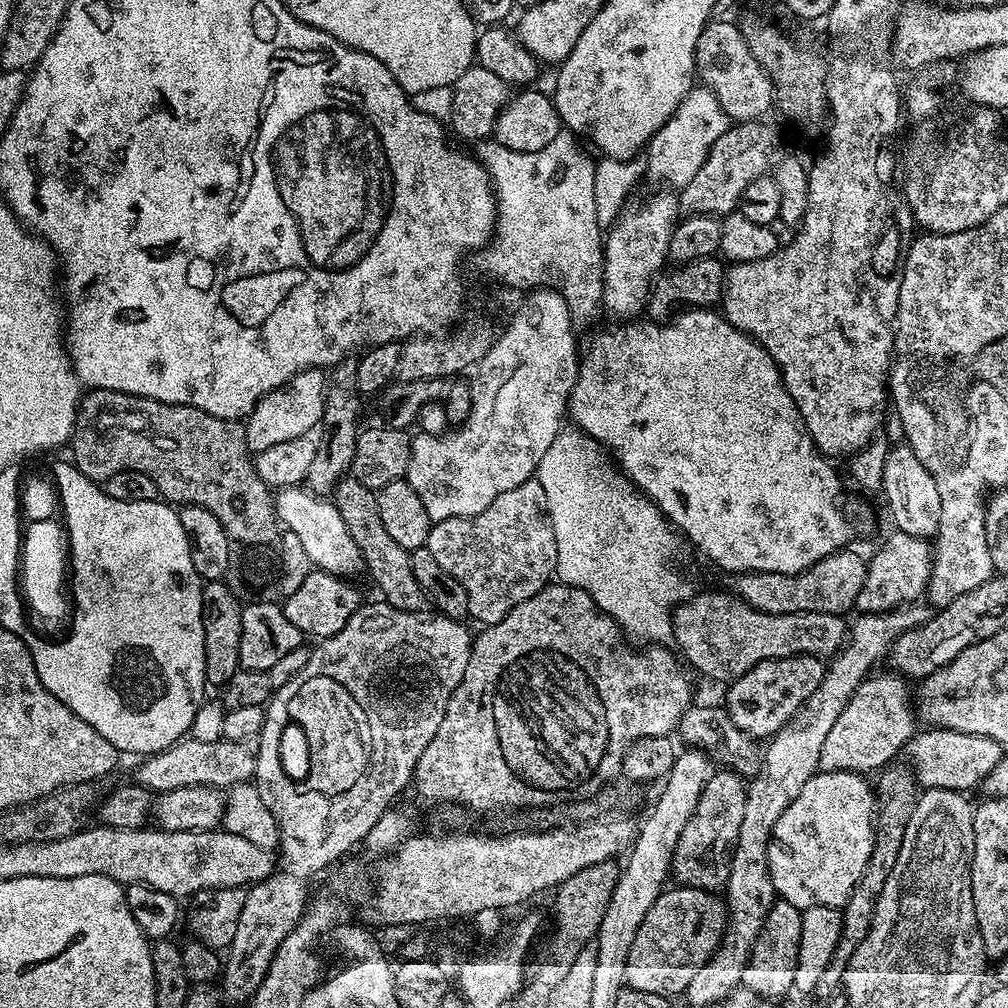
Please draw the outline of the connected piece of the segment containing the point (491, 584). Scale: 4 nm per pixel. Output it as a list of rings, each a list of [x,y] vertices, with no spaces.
[[[535,478],[522,482],[522,486],[514,486],[514,490],[506,490],[506,494],[498,494],[482,514],[435,521],[426,546],[438,566],[462,582],[462,590],[468,595],[469,617],[476,619],[480,626],[502,622],[511,608],[541,592],[556,571],[554,526],[546,506],[546,493]]]

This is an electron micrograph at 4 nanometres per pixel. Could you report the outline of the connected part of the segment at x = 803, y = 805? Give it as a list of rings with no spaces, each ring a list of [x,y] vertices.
[[[817,771],[806,786],[798,790],[798,798],[782,810],[768,844],[768,870],[779,899],[801,910],[814,906],[843,909],[874,850],[876,797],[873,785],[864,780],[867,779],[858,772]]]

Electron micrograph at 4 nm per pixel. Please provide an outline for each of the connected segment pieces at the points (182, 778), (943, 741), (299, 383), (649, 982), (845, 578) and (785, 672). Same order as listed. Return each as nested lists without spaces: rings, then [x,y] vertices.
[[[177,740],[160,752],[153,752],[140,764],[135,779],[141,788],[153,794],[178,790],[182,786],[210,786],[221,790],[230,790],[236,784],[249,783],[256,775],[257,741],[238,740],[231,745],[228,756],[216,756],[216,744],[212,740]]]
[[[928,728],[913,734],[902,752],[904,756],[908,755],[906,763],[916,775],[916,783],[921,789],[941,788],[967,793],[968,788],[975,784],[976,787],[983,785],[1004,751],[1002,745],[994,742],[994,738],[986,738],[982,734],[962,734],[949,728]]]
[[[308,368],[293,376],[283,388],[275,388],[255,404],[254,410],[245,419],[244,433],[250,452],[258,453],[270,445],[293,441],[309,435],[311,429],[323,421],[326,376],[321,369]]]
[[[687,886],[661,891],[634,934],[634,946],[630,946],[624,982],[631,991],[673,998],[688,989],[694,974],[706,966],[720,945],[728,921],[725,901],[718,897],[716,892]]]
[[[841,550],[814,562],[805,572],[797,576],[786,574],[766,574],[765,572],[741,572],[735,577],[735,595],[750,605],[756,612],[770,614],[794,614],[813,612],[814,614],[834,614],[844,616],[856,606],[858,590],[866,582],[868,565],[865,557],[853,550]]]
[[[778,656],[775,660],[758,662],[727,685],[727,719],[752,737],[771,738],[807,704],[810,694],[818,690],[825,671],[825,661],[819,656]]]

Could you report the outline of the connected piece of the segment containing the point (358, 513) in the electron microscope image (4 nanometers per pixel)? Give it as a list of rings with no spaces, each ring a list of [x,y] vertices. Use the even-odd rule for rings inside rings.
[[[345,475],[336,483],[334,489],[334,503],[354,540],[355,546],[361,552],[363,567],[370,579],[376,583],[381,592],[383,603],[394,606],[398,610],[423,613],[429,607],[430,601],[425,596],[422,586],[418,586],[418,578],[414,578],[411,555],[382,527],[382,518],[378,514],[376,492],[362,486],[352,475]]]

